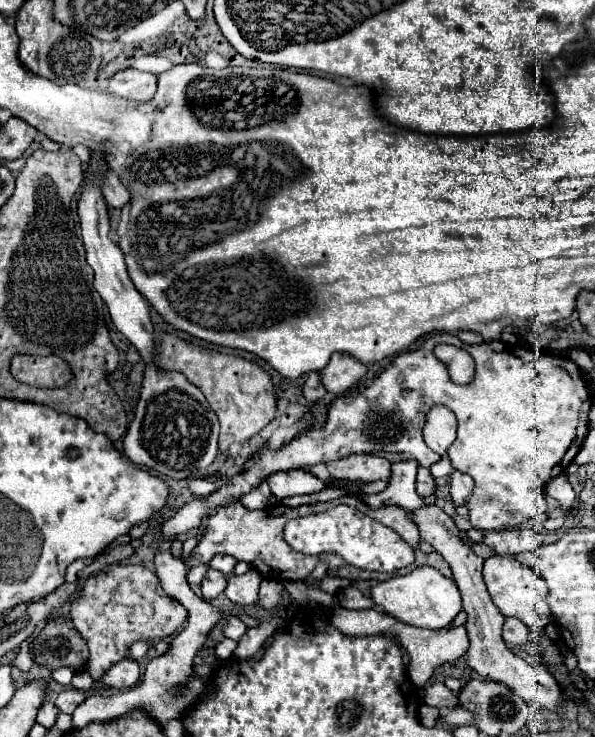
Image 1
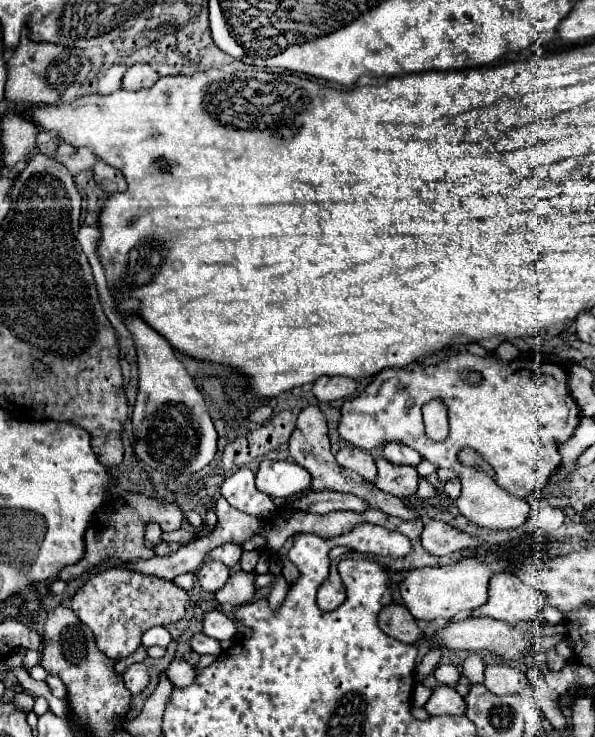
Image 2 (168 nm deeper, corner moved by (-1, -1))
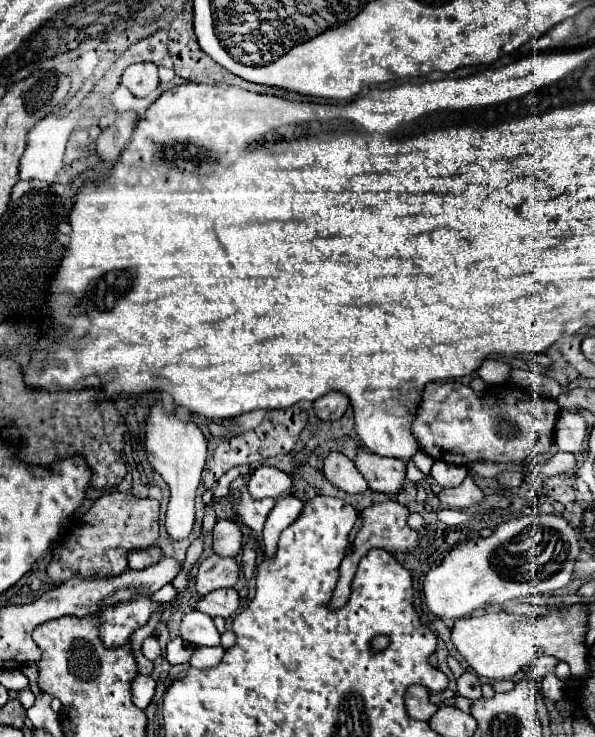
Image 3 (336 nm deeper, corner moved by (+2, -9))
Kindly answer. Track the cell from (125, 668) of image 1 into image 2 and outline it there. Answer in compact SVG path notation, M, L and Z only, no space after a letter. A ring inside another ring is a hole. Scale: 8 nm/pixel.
M132 664L124 672L124 684L132 694L140 694L148 686L148 668L144 664Z

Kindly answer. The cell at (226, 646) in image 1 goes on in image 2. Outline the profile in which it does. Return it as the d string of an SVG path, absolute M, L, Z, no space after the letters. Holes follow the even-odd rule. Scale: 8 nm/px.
M196 634L192 638L192 648L198 652L198 654L210 654L210 656L220 656L222 654L222 646L218 640L214 638L208 638L206 634Z

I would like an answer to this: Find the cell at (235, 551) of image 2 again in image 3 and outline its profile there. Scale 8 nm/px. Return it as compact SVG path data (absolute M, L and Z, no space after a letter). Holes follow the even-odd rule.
M217 520L213 528L213 550L219 552L221 556L237 556L239 550L243 548L243 534L239 526L233 520Z

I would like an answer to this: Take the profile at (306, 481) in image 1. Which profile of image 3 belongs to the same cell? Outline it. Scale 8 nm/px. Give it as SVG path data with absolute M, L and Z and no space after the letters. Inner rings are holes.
M259 466L251 472L251 478L249 478L249 484L247 484L247 490L251 494L251 498L255 500L261 500L261 498L281 498L285 494L289 494L291 490L291 476L277 470L277 468L271 468L271 466Z

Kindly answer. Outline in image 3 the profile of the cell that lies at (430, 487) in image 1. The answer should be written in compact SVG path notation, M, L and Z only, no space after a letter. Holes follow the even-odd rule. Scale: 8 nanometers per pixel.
M359 444L355 464L369 488L375 492L397 494L405 482L405 462L399 458L383 458L369 452L363 444Z

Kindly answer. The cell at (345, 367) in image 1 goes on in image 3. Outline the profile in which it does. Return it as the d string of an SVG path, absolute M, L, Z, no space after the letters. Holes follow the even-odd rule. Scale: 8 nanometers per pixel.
M329 392L315 400L315 414L321 420L339 420L349 406L349 400L341 392Z

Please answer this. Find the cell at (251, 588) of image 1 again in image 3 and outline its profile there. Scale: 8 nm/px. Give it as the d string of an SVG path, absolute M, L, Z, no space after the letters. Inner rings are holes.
M225 588L225 590L209 592L207 596L203 596L195 604L195 610L201 610L201 612L209 614L211 618L215 618L215 616L229 618L229 616L235 614L237 608L239 608L239 594L237 594L235 588Z

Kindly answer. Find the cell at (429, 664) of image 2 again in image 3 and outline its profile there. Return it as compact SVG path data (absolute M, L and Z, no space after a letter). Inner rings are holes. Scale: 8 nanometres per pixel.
M411 686L407 690L407 712L415 720L429 720L433 712L437 712L437 706L429 702L429 692L423 686Z

